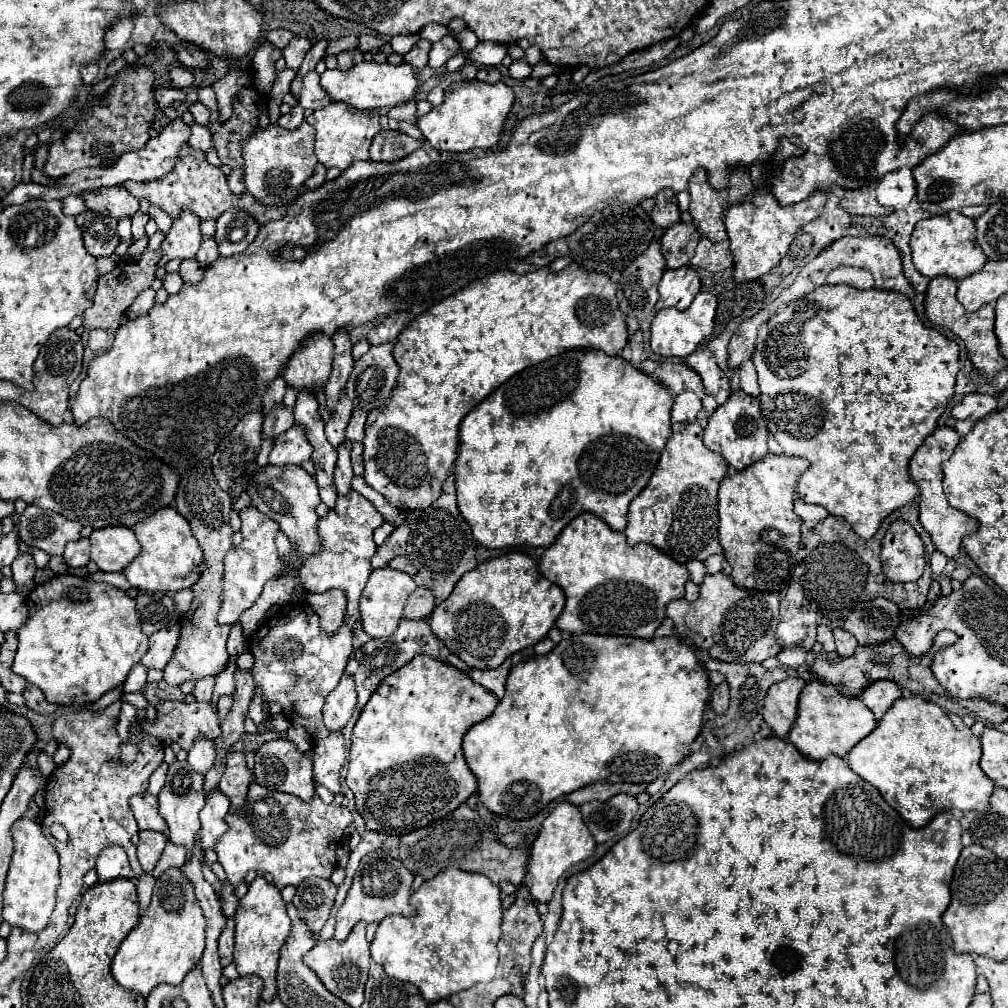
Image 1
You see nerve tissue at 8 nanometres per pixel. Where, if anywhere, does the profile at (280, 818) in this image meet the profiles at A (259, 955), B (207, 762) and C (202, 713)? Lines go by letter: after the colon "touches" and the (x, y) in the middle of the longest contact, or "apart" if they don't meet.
A: touches (274, 884)
B: apart
C: apart

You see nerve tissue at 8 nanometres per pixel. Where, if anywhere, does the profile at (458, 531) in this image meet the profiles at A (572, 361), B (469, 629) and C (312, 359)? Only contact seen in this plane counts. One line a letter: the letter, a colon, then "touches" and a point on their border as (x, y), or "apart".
A: touches (465, 520)
B: touches (457, 582)
C: apart

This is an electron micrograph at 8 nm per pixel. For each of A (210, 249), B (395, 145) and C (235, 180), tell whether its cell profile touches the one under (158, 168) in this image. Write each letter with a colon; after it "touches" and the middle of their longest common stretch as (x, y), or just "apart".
A: apart
B: apart
C: apart

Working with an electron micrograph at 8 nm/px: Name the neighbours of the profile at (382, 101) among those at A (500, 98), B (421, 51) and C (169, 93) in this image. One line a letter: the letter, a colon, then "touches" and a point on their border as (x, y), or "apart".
A: apart
B: touches (410, 66)
C: apart

